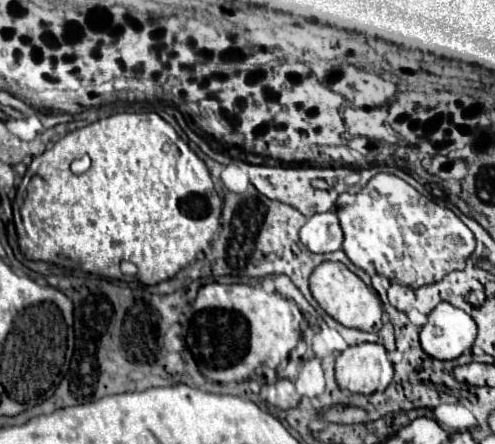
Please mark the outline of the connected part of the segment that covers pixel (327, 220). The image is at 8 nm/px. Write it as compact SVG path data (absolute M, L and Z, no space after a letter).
M335 211L315 213L299 231L301 243L313 253L333 253L341 249L343 231Z

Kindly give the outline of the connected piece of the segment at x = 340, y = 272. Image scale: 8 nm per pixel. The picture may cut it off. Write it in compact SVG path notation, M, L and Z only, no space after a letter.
M325 261L311 273L311 293L319 307L345 327L359 331L379 331L381 329L381 299L371 287L367 287L355 273L351 273L343 263Z

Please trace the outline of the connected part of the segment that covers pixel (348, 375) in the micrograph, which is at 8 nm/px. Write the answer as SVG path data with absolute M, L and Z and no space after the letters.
M379 343L353 345L337 357L335 379L341 389L371 395L387 389L393 379L393 363Z

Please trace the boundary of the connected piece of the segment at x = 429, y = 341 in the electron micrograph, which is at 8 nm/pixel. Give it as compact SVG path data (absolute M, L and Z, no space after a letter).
M443 301L429 313L427 323L421 327L419 343L429 357L453 361L473 347L475 337L477 325L471 315Z

